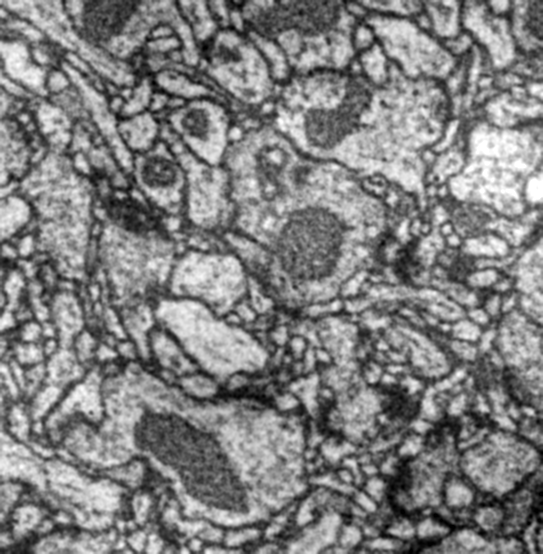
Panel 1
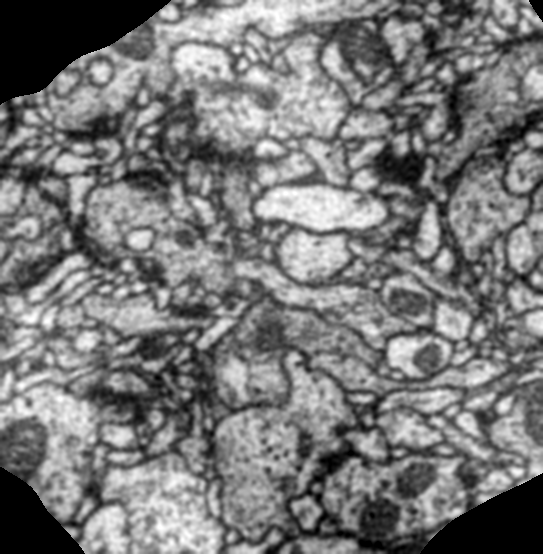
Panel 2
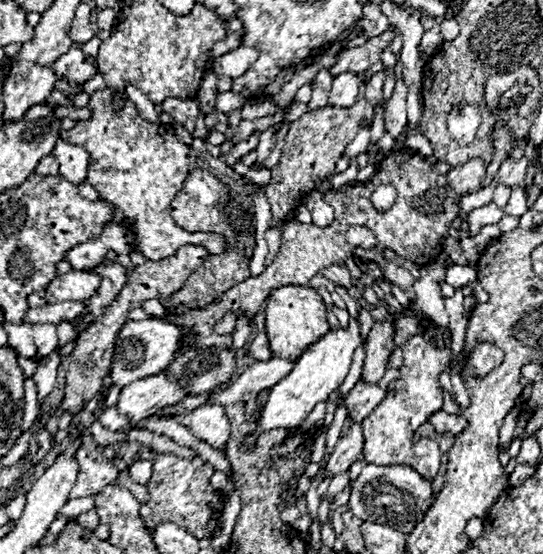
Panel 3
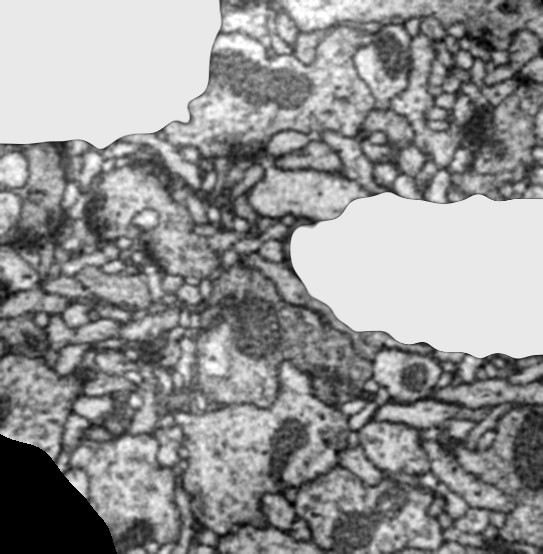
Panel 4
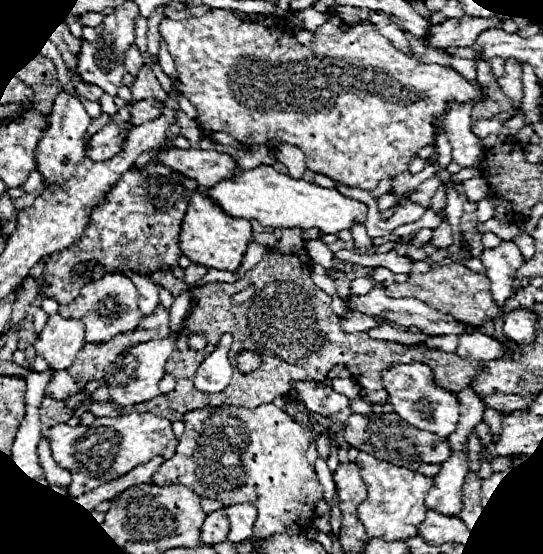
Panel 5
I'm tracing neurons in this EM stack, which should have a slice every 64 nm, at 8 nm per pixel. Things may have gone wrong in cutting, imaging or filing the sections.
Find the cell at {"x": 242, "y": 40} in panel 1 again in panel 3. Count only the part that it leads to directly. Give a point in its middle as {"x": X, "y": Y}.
{"x": 77, "y": 286}

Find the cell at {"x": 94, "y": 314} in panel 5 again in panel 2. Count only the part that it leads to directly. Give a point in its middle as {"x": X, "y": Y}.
{"x": 408, "y": 298}

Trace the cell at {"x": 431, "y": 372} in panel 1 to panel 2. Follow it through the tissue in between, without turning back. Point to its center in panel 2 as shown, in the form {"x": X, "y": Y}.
{"x": 136, "y": 315}

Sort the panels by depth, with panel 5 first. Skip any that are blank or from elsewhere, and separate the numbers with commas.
5, 1, 4, 2, 3

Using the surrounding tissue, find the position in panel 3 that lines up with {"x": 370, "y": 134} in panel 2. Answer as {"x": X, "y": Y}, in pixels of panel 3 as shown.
{"x": 331, "y": 453}

